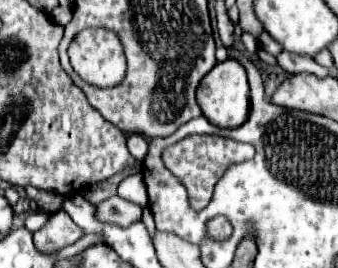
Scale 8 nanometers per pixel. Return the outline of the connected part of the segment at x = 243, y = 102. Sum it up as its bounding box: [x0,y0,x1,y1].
[197,59,249,127]

